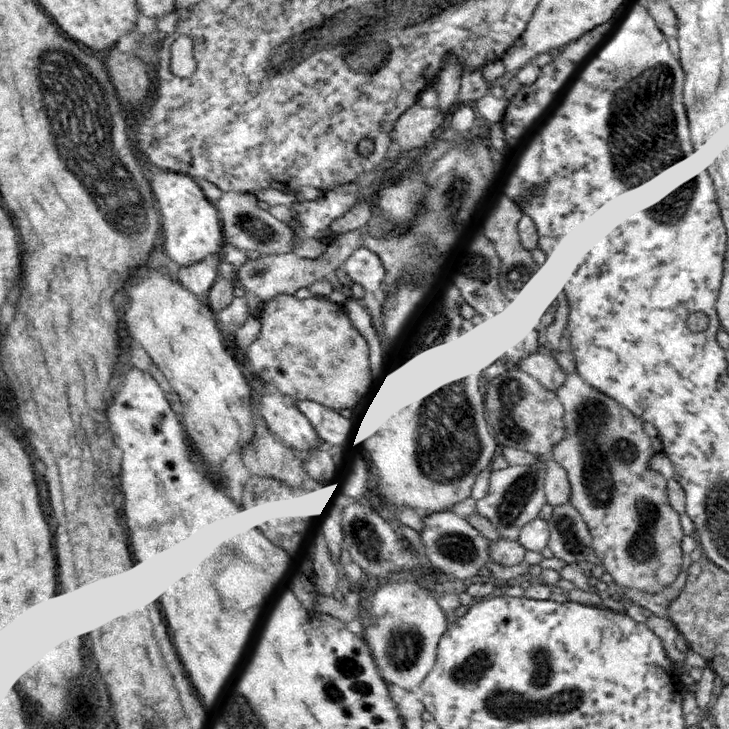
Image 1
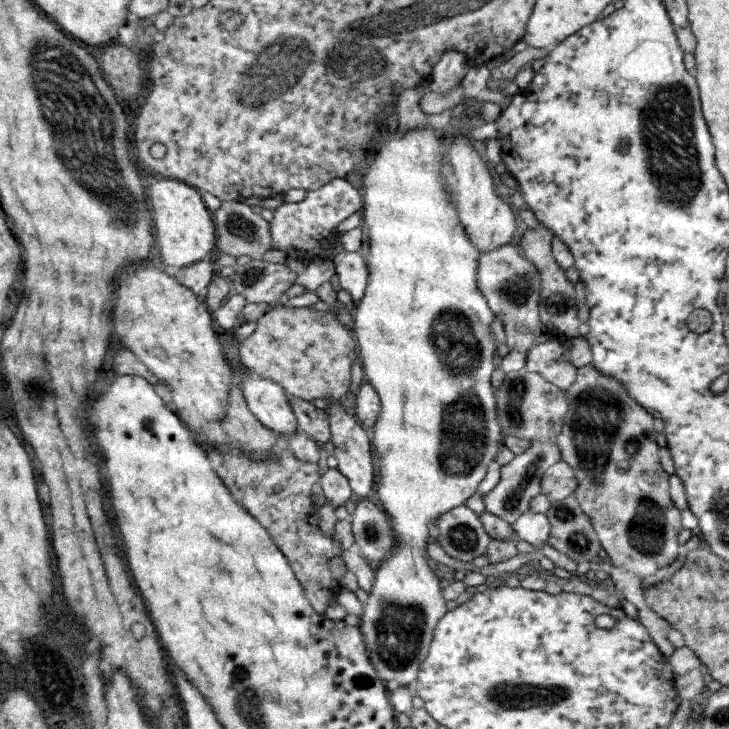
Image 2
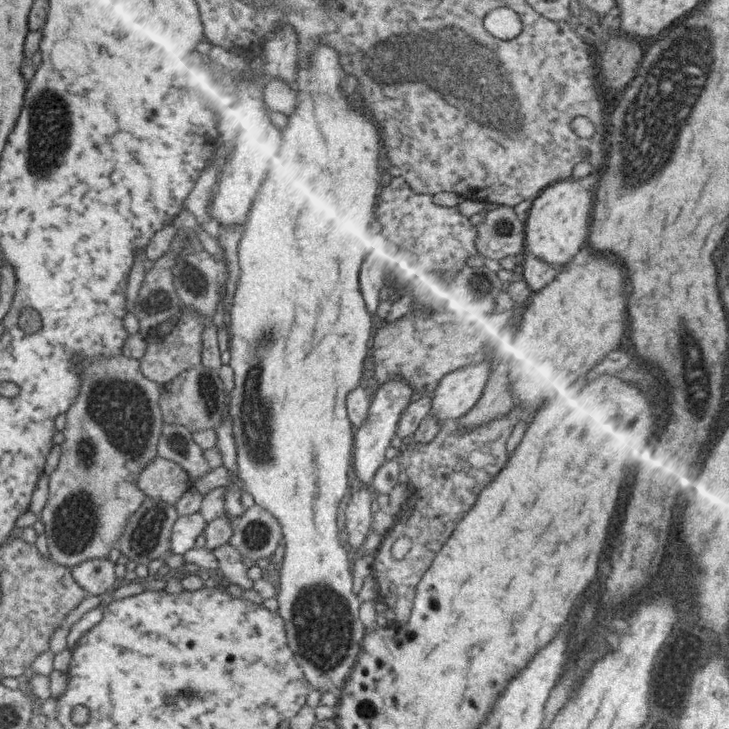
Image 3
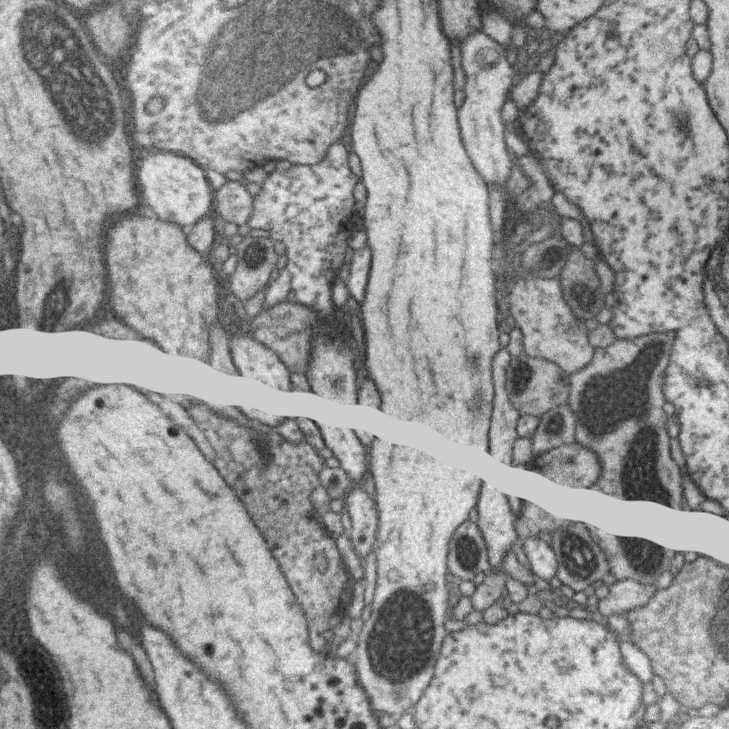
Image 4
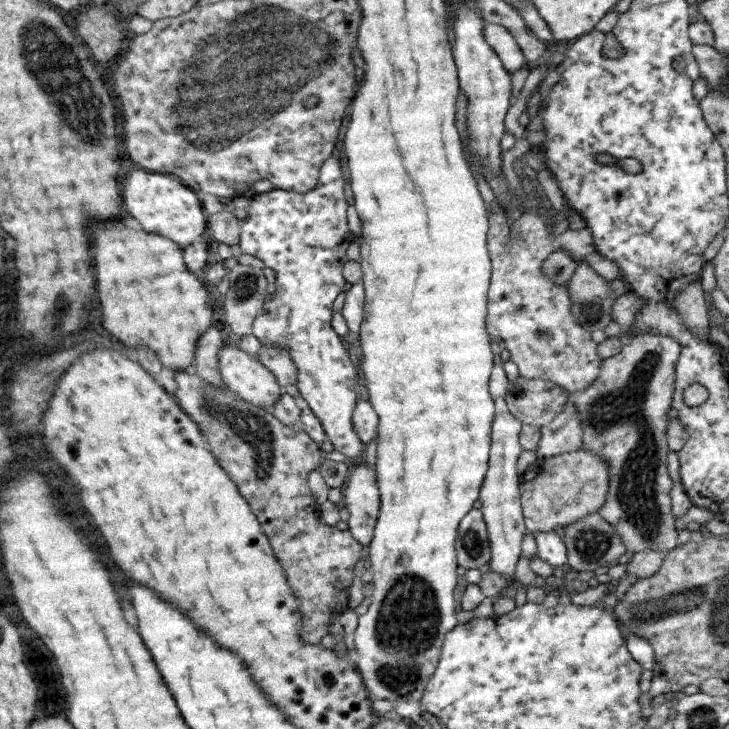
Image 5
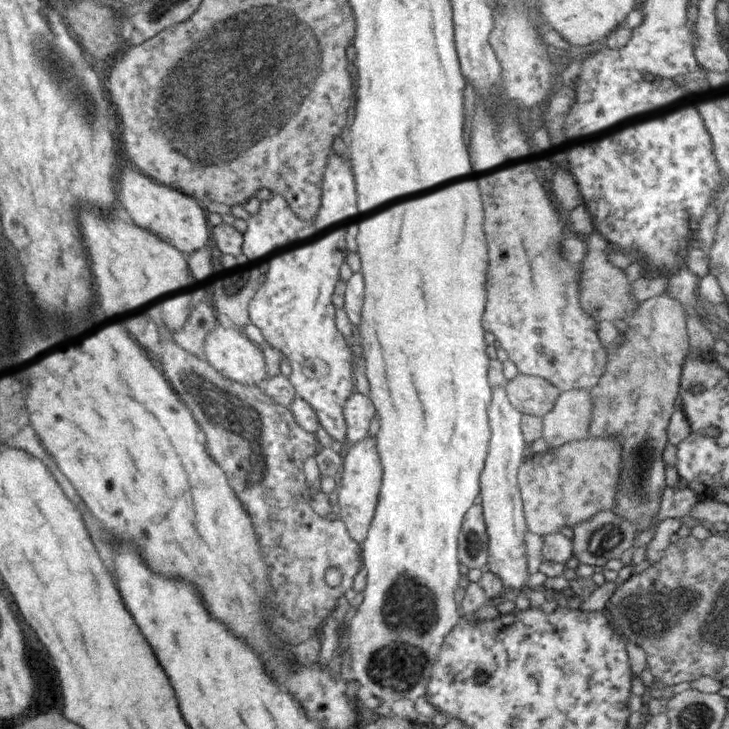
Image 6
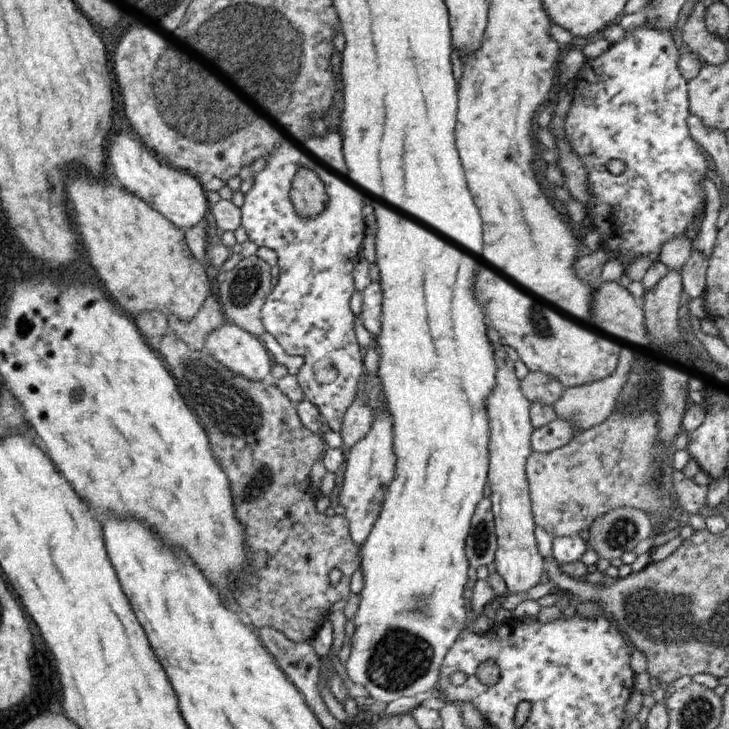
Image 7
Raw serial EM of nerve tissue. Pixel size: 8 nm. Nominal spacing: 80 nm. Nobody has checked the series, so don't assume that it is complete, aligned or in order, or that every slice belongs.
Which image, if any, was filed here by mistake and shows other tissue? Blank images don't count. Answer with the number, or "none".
none

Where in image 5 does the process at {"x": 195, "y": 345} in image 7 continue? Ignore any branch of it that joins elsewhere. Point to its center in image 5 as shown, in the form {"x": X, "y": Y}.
{"x": 205, "y": 367}

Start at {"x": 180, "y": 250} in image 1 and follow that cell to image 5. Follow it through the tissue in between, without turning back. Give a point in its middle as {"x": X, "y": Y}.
{"x": 165, "y": 207}

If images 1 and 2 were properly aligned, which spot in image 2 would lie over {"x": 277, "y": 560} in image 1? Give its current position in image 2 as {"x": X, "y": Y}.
{"x": 250, "y": 538}

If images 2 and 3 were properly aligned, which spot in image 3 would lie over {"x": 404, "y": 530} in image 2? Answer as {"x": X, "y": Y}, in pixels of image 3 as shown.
{"x": 319, "y": 526}

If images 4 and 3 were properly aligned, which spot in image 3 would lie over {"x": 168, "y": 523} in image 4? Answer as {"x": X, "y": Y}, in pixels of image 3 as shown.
{"x": 553, "y": 508}

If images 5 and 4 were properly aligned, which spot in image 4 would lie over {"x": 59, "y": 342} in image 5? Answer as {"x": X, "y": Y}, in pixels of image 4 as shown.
{"x": 64, "y": 319}

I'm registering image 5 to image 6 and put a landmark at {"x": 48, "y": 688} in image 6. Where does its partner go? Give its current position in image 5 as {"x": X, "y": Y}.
{"x": 49, "y": 690}

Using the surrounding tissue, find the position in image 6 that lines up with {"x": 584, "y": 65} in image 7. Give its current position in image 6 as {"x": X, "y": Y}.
{"x": 595, "y": 73}

